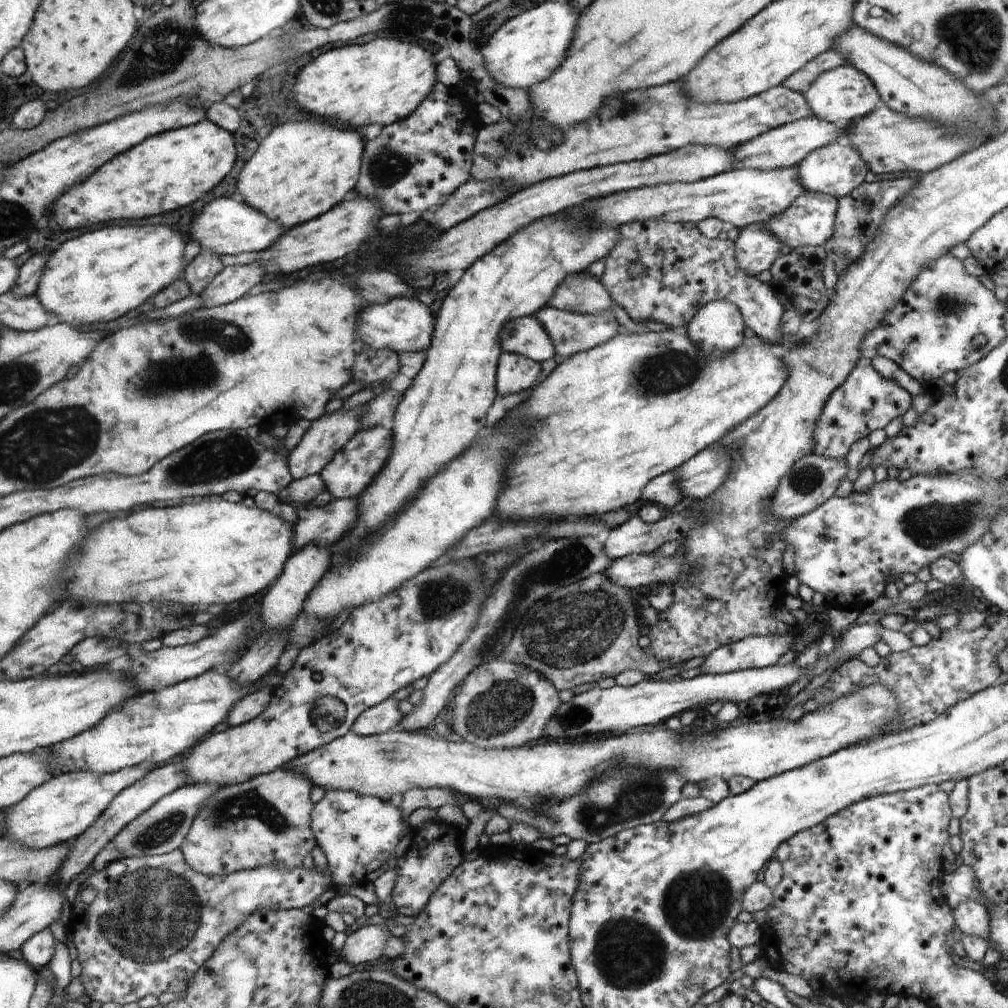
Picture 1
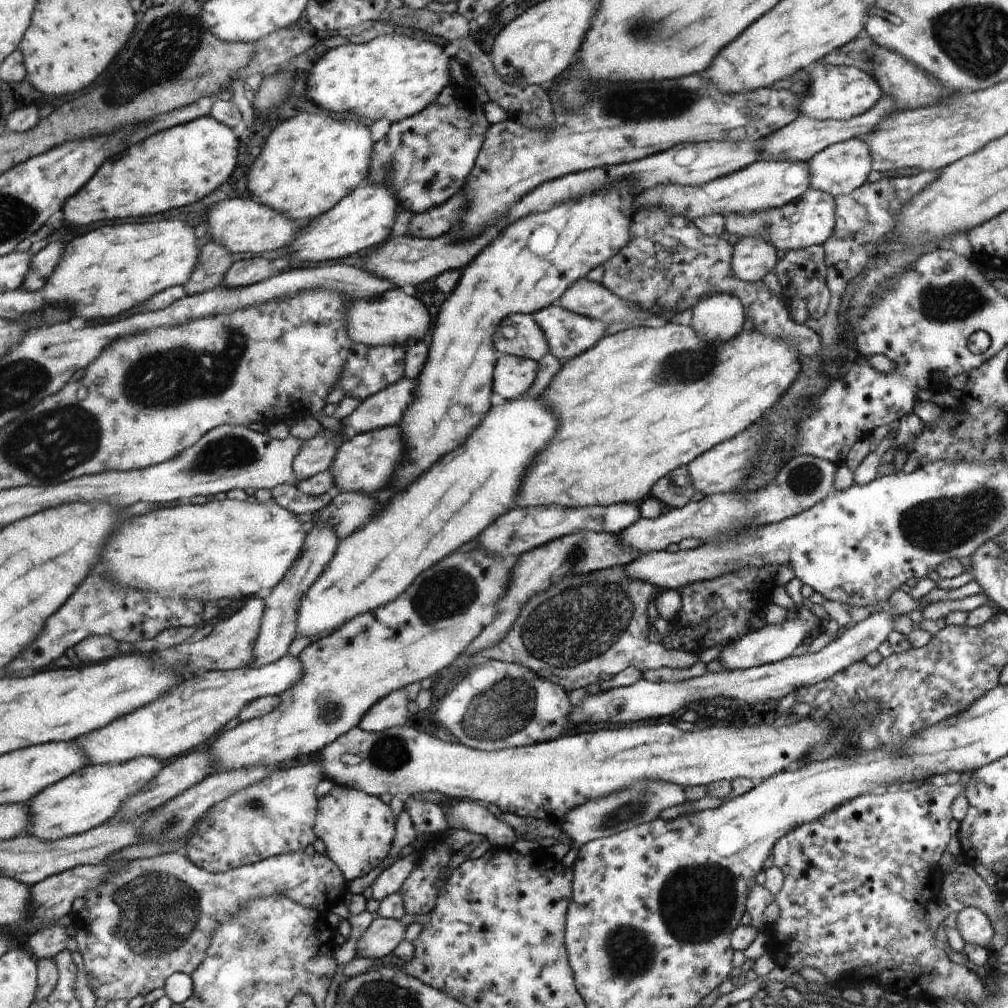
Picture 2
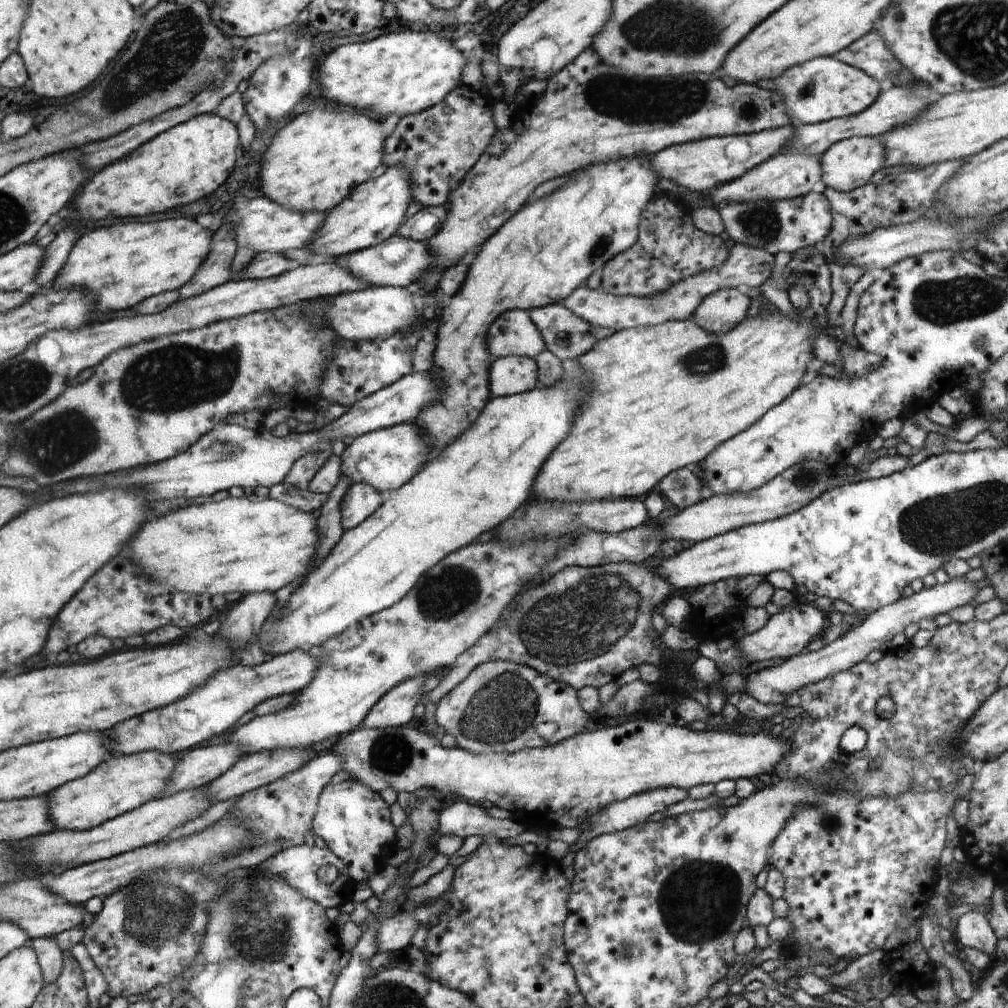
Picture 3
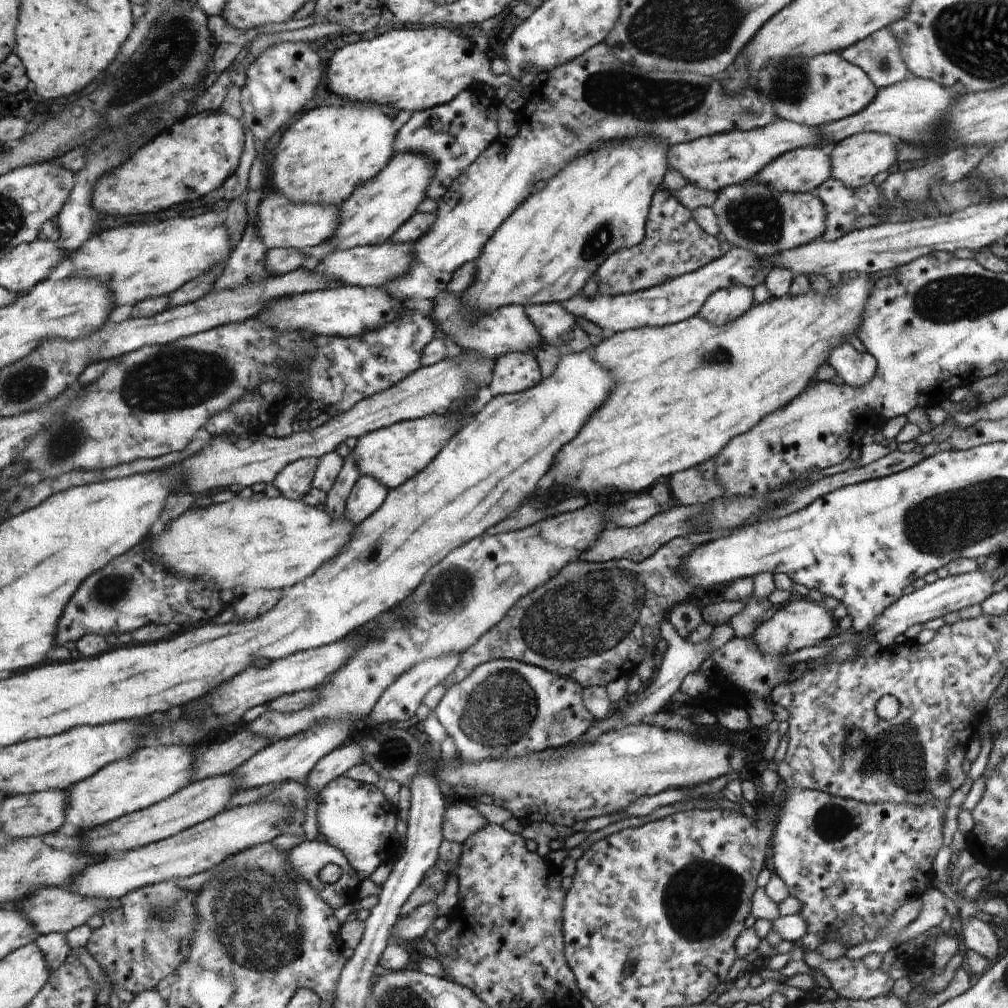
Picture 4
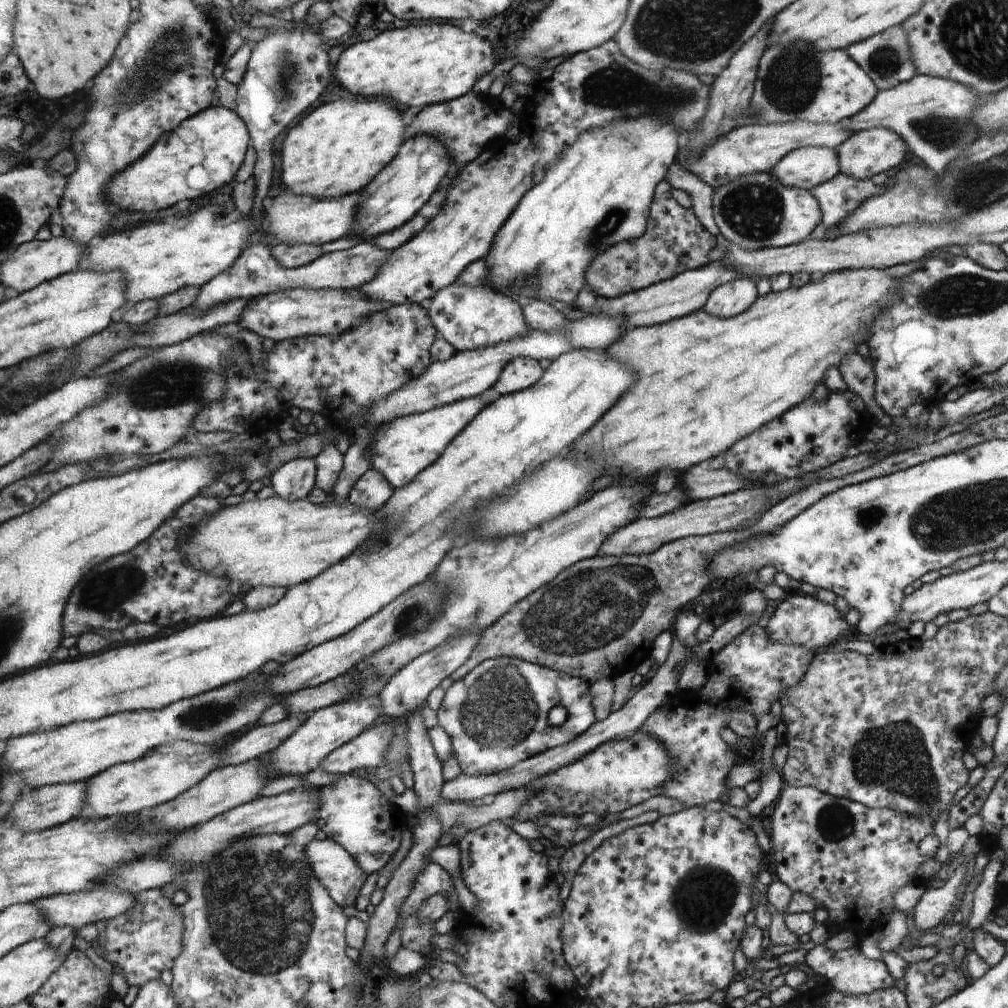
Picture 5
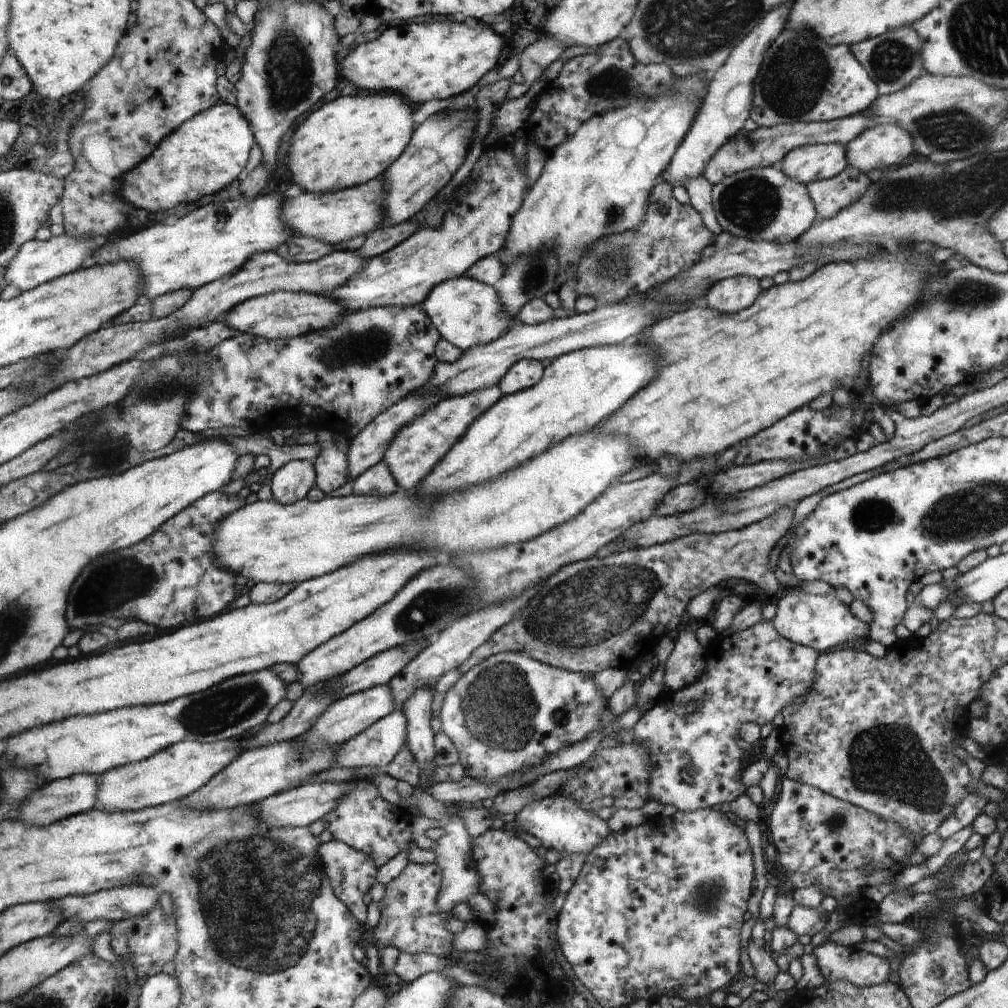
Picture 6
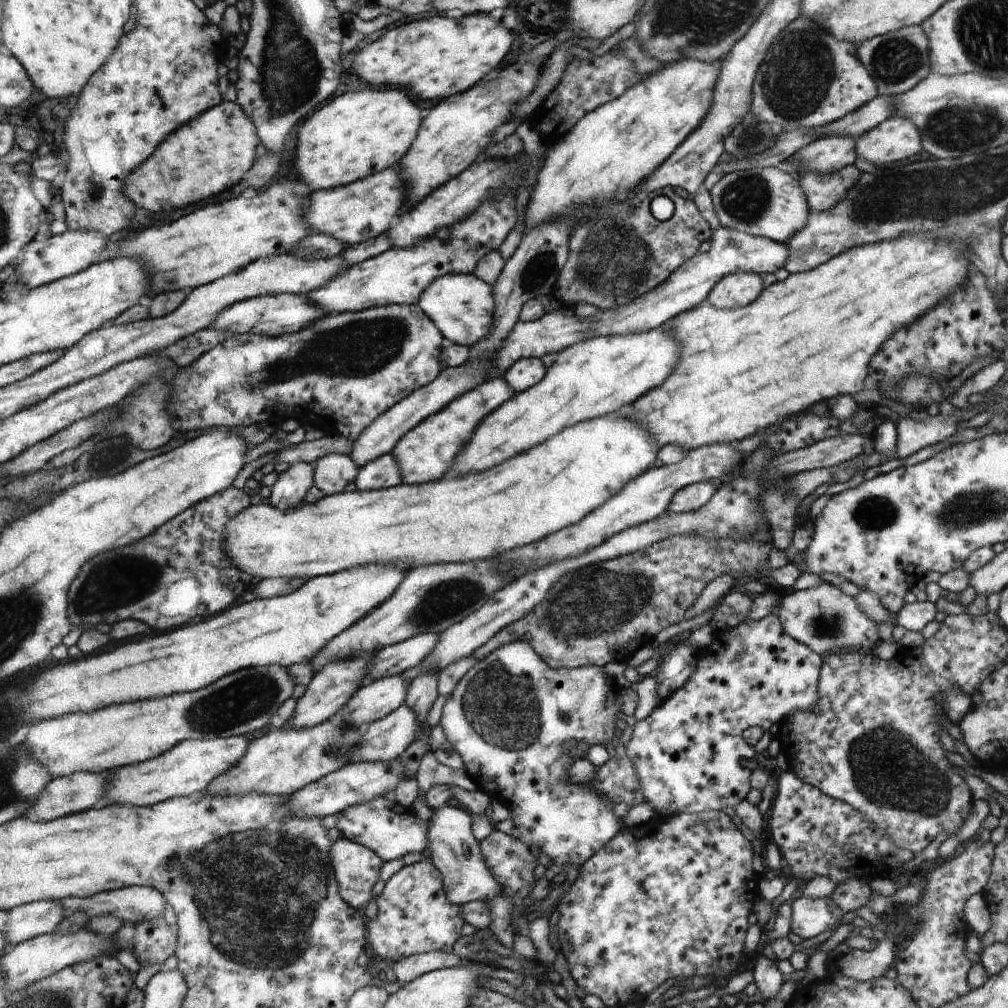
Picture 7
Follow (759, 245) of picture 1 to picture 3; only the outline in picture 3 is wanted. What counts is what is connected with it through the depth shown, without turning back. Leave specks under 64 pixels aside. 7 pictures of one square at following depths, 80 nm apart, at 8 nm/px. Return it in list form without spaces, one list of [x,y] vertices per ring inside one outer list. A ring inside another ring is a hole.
[[[736,243],[725,263],[711,271],[700,273],[681,283],[676,283],[670,290],[651,297],[633,297],[632,295],[613,295],[599,289],[591,289],[581,284],[562,304],[576,316],[589,322],[594,327],[603,326],[619,331],[637,326],[654,326],[666,321],[682,321],[695,311],[701,300],[718,289],[742,288],[749,290],[760,287],[770,278],[775,268],[775,256],[765,248],[756,248]]]

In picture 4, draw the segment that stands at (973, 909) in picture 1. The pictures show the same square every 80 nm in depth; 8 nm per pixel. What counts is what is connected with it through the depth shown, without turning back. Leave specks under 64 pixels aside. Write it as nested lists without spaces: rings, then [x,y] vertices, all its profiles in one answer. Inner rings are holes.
[[[971,917],[968,922],[962,923],[960,935],[968,949],[980,953],[988,960],[994,960],[1002,944],[993,929],[992,924]]]

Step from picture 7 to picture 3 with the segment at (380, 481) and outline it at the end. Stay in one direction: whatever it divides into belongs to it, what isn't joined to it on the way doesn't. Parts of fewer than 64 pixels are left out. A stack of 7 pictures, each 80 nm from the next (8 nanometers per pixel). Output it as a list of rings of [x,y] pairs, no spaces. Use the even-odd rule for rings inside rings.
[[[356,483],[347,488],[340,501],[341,525],[344,531],[353,529],[372,515],[382,504],[380,493],[366,483]]]

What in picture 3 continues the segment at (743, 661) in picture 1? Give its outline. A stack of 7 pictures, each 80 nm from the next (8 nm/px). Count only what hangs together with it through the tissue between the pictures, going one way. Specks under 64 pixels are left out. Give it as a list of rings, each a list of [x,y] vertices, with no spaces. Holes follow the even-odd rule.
[[[797,599],[787,608],[780,610],[774,616],[770,616],[767,624],[754,633],[746,633],[738,642],[737,648],[741,649],[741,660],[746,663],[764,662],[774,658],[790,658],[802,652],[802,649],[812,639],[818,639],[824,634],[824,614],[814,604],[803,599]]]

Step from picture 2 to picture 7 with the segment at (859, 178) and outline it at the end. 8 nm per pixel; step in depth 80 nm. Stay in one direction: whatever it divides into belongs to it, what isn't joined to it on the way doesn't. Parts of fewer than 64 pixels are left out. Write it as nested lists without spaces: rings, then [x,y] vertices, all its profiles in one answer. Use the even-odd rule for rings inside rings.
[[[902,117],[883,120],[855,141],[857,158],[864,158],[875,166],[908,160],[922,150],[919,130],[913,122]]]

